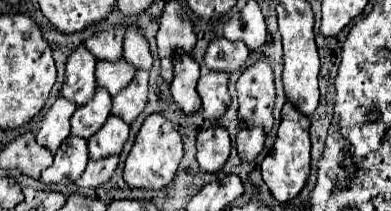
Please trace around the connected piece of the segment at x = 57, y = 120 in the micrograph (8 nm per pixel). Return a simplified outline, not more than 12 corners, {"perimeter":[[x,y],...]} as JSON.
{"perimeter":[[59,95],[41,121],[37,143],[55,153],[77,109]]}

